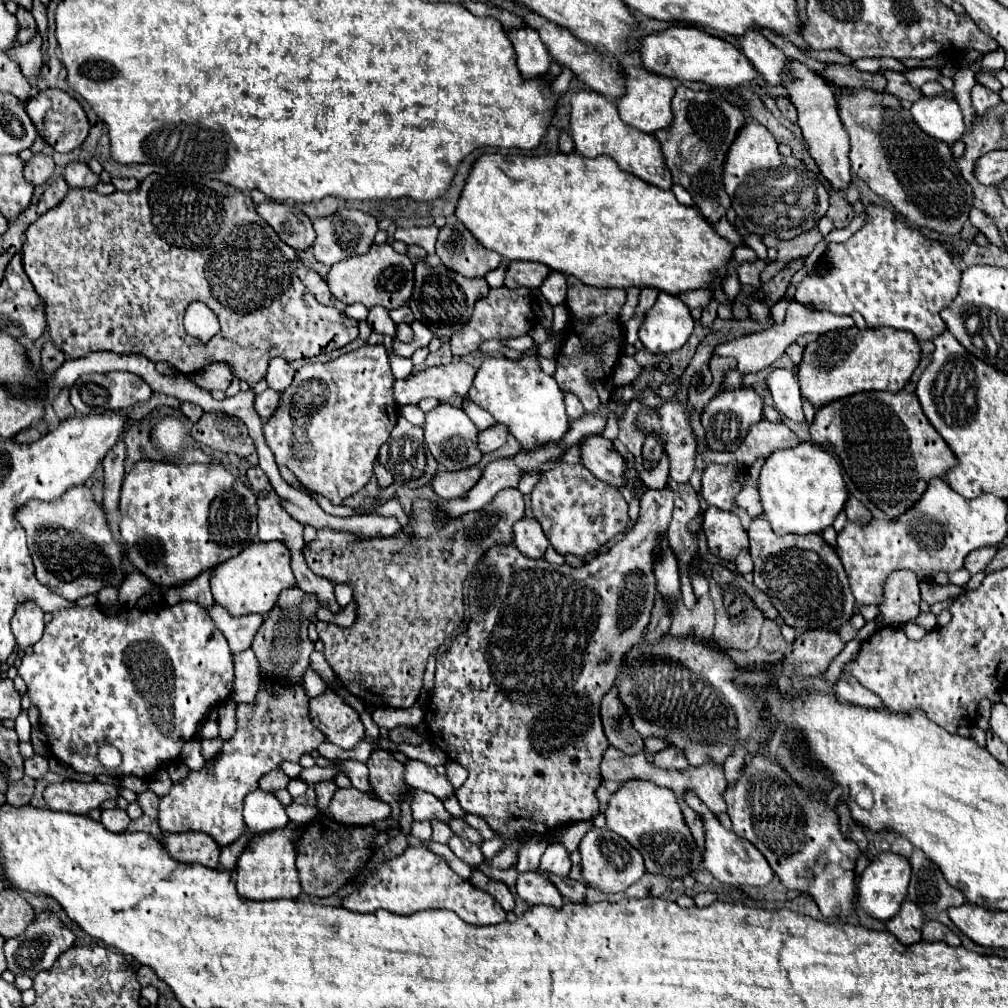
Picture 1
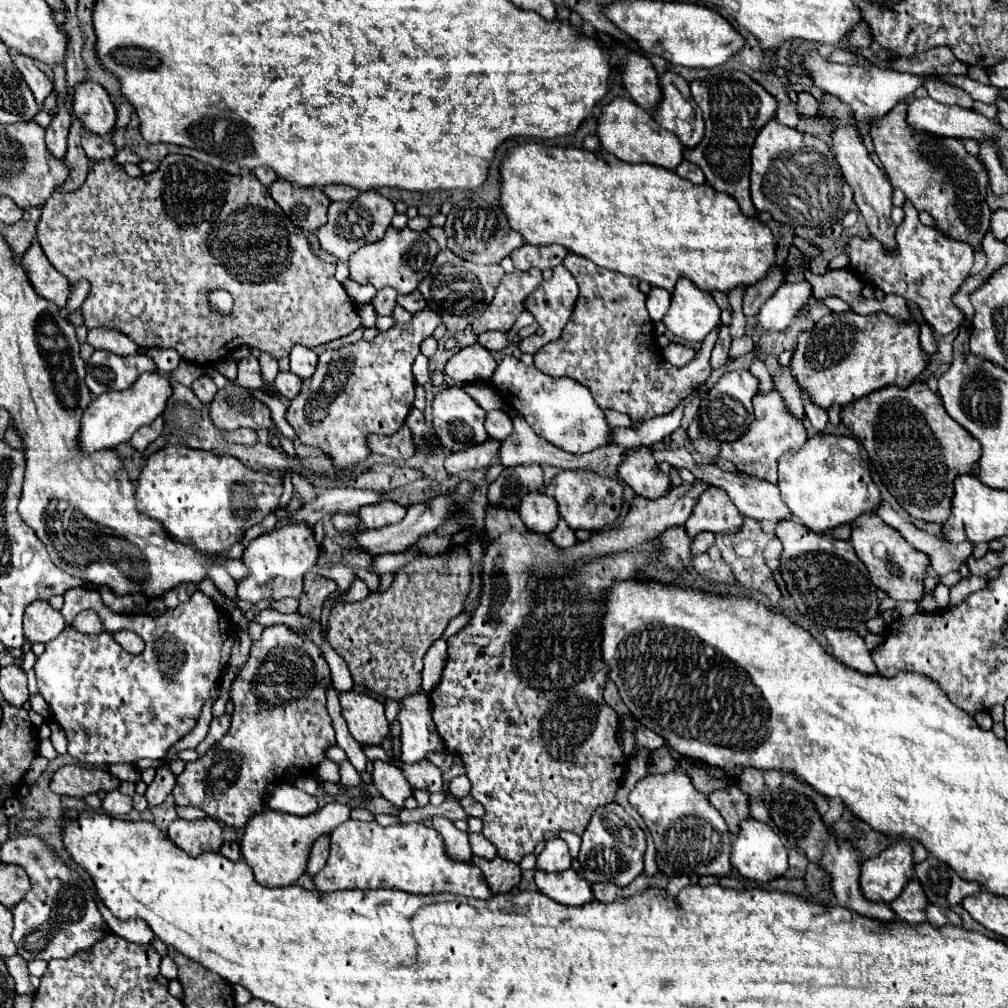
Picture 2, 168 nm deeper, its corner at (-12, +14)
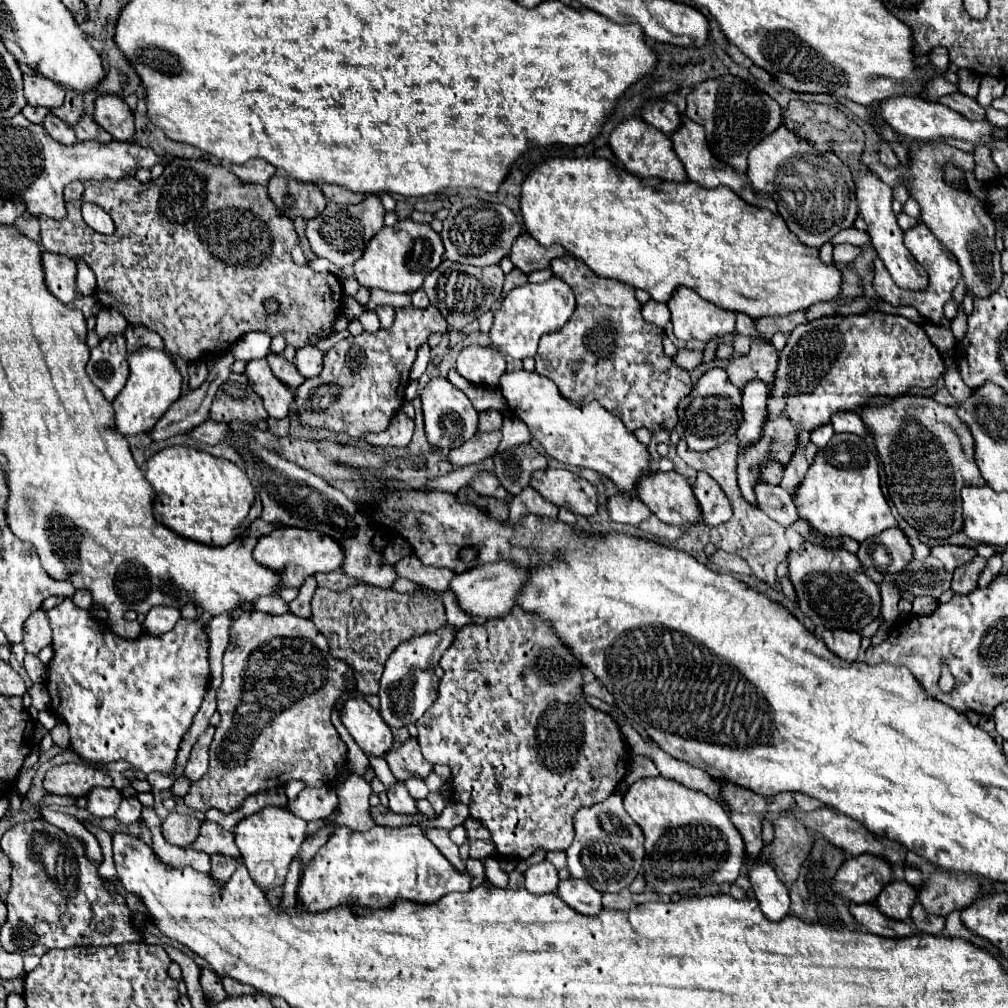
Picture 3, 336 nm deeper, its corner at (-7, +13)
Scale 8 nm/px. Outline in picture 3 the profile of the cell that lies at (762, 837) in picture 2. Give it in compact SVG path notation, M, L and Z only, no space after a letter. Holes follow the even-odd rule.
M753 866L749 870L749 882L755 890L761 912L769 920L779 922L789 914L789 890L771 866Z

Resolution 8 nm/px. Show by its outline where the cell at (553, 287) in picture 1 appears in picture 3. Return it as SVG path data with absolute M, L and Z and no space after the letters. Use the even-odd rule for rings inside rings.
M551 276L549 280L539 284L527 282L523 286L513 288L511 294L507 294L501 300L501 304L495 308L495 322L489 332L489 338L493 346L497 346L503 354L523 360L535 356L539 338L543 334L561 330L571 318L573 310L575 310L575 296L569 290L569 286L557 276Z

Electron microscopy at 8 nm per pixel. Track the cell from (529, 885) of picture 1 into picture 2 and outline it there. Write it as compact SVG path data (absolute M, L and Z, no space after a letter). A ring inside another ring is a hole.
M536 869L534 881L542 893L562 905L584 905L594 899L590 883L582 879L574 869L564 873L540 873L540 869Z

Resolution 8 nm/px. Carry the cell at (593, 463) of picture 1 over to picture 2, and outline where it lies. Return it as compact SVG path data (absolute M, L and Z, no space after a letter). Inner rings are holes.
M638 445L632 453L624 453L624 465L620 465L618 477L648 499L662 497L670 487L670 479L658 469L652 449L646 445Z

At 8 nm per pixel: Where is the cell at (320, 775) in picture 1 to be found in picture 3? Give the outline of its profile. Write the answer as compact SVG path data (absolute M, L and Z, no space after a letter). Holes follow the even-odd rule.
M409 738L407 742L403 742L399 750L391 750L389 754L385 754L385 760L387 760L393 776L399 782L403 782L411 776L425 778L433 770L433 764L423 758L421 748L415 738Z

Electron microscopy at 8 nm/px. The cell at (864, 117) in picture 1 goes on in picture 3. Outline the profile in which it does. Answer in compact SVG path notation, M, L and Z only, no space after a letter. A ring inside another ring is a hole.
M915 142L909 148L911 152L911 166L903 168L887 168L887 166L871 166L871 170L879 176L881 182L895 186L897 180L905 180L911 192L911 198L915 198L921 206L921 218L929 226L929 230L935 234L935 238L945 244L953 256L957 258L961 266L961 274L965 278L965 292L971 296L989 296L995 290L999 290L1003 282L1003 270L1001 270L1001 252L995 248L995 222L985 210L985 204L975 198L969 192L955 190L943 180L943 166L953 164L955 168L971 172L975 168L975 160L971 152L963 152L959 148L953 148L945 142Z

